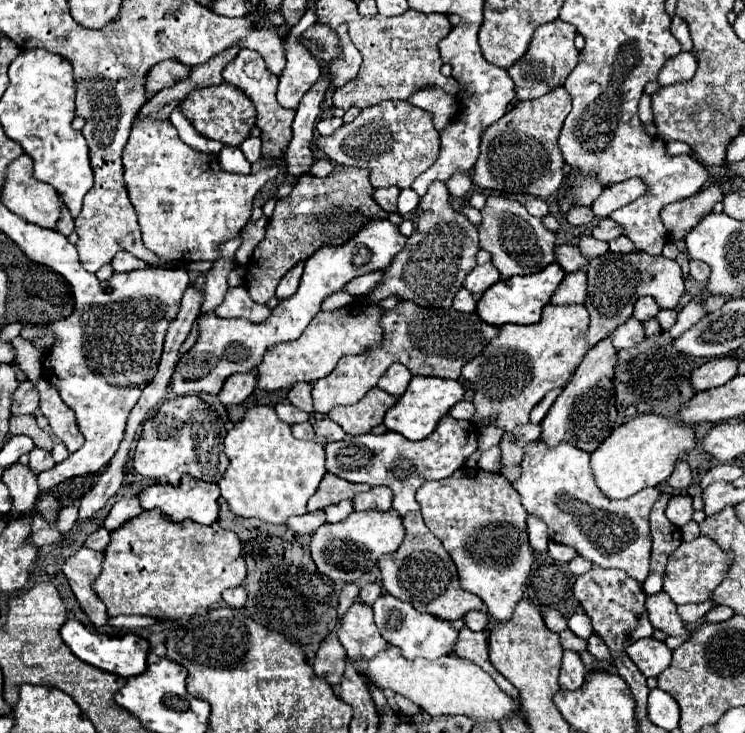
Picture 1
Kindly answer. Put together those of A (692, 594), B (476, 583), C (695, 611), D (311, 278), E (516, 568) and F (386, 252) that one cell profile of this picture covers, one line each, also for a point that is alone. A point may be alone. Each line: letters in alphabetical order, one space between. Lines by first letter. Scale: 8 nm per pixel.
A
B E
C
D F

